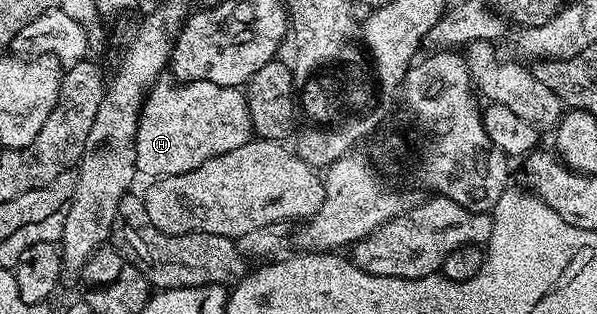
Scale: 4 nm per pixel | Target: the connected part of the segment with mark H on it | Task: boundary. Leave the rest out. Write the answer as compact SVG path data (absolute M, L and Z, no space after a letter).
M159 80L148 90L147 98L143 101L143 110L139 113L135 168L140 175L148 174L148 179L151 180L177 176L205 164L205 160L213 156L221 156L225 152L233 152L233 148L241 148L252 141L252 138L247 96L242 89L208 82L178 83L174 80Z

